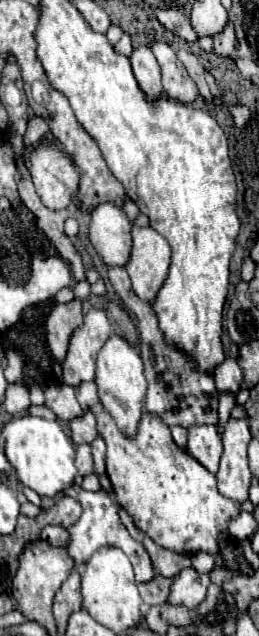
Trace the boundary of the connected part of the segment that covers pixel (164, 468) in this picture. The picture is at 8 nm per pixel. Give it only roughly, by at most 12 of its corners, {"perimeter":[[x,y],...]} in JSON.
{"perimeter":[[94,382],[80,406],[136,528],[178,554],[216,554],[240,514],[216,476],[144,412],[126,438]]}

